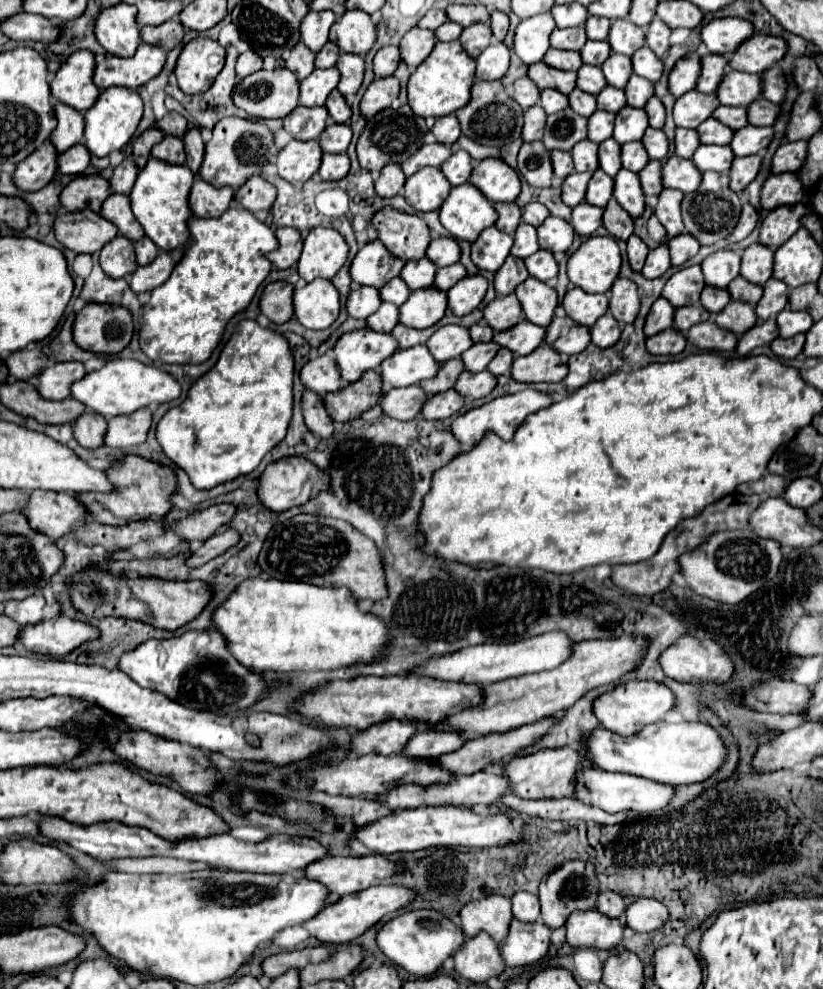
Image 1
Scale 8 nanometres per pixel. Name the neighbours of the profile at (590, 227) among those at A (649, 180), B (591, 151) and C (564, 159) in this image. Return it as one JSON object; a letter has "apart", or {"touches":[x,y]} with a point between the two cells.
{"A":"apart","B":"apart","C":"apart"}

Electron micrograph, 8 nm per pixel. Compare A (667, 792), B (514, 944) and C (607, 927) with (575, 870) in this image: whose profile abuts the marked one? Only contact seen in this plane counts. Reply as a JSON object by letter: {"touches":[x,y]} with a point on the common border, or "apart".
{"A":"apart","B":{"touches":[546,925]},"C":{"touches":[576,911]}}

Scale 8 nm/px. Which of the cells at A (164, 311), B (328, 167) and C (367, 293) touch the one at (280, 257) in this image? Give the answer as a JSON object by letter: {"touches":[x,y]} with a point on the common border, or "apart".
{"A":{"touches":[273,250]},"B":"apart","C":"apart"}

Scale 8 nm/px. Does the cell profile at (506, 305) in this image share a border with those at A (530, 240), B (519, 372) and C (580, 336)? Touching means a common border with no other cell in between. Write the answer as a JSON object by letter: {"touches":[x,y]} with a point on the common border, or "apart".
{"A":"apart","B":"apart","C":"apart"}

